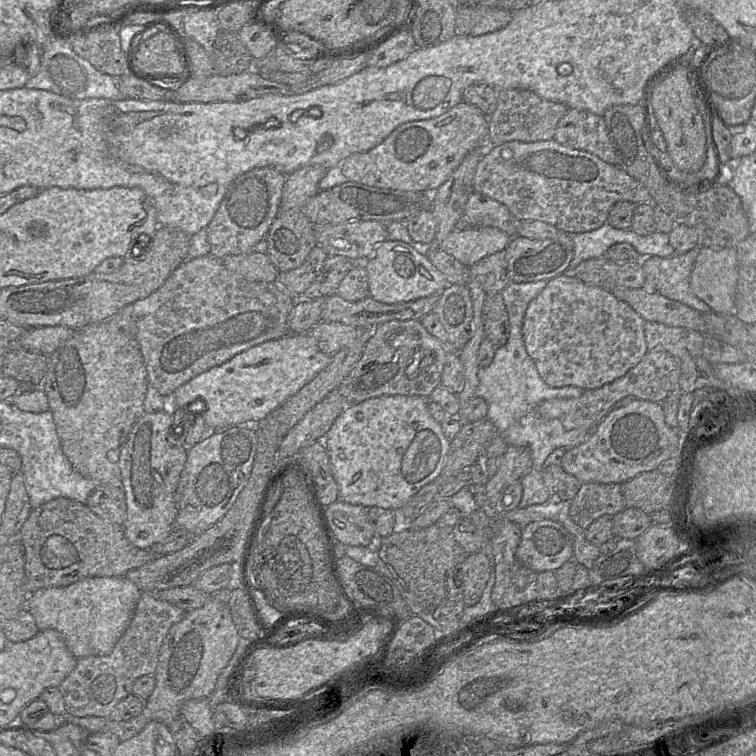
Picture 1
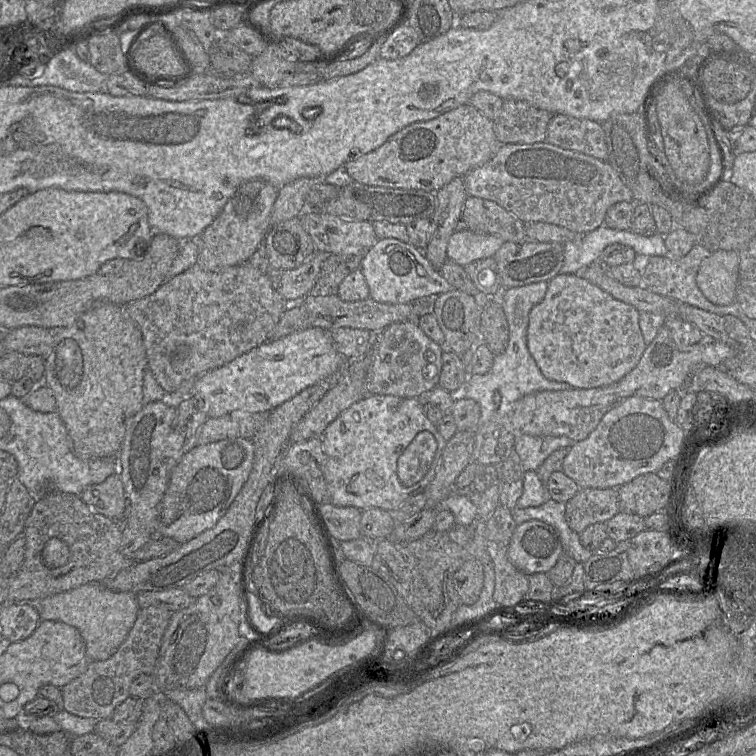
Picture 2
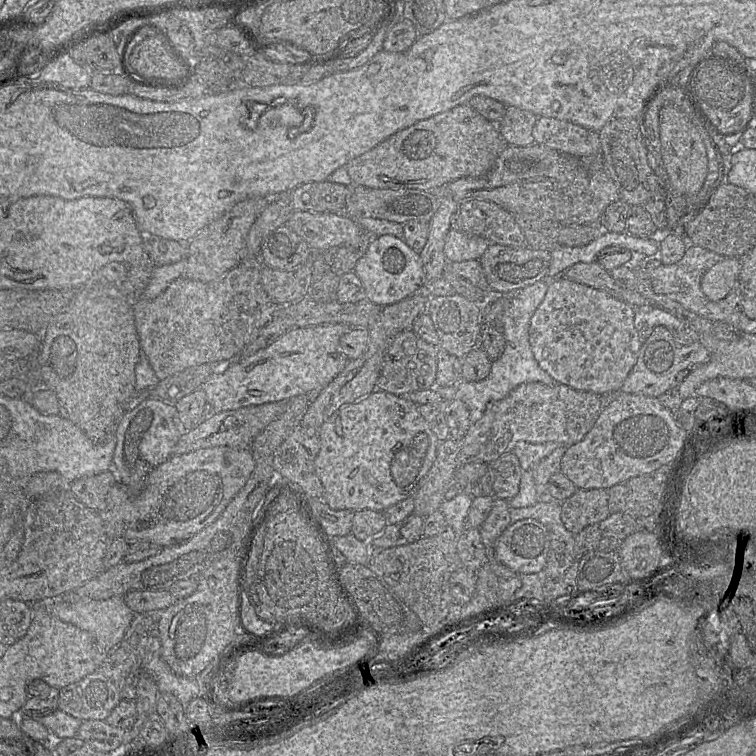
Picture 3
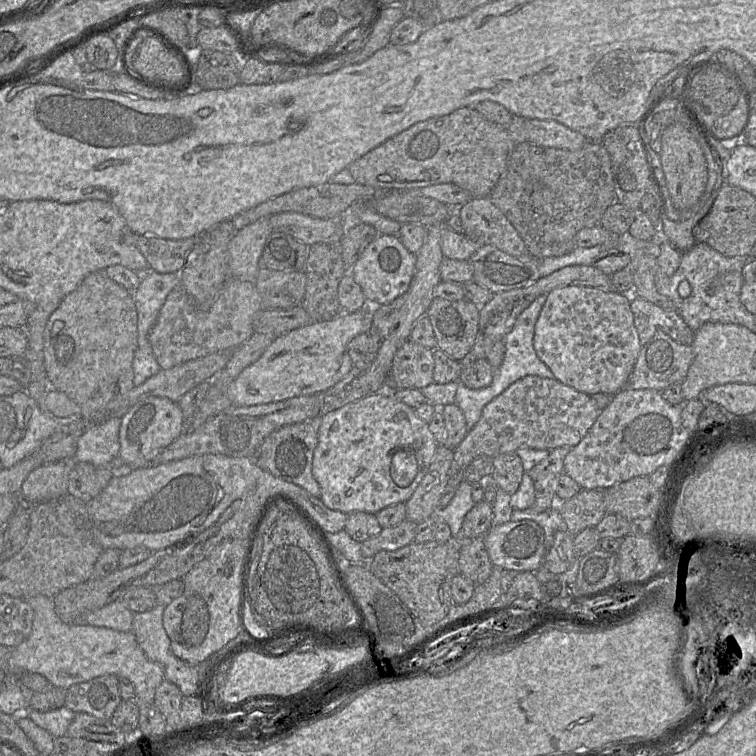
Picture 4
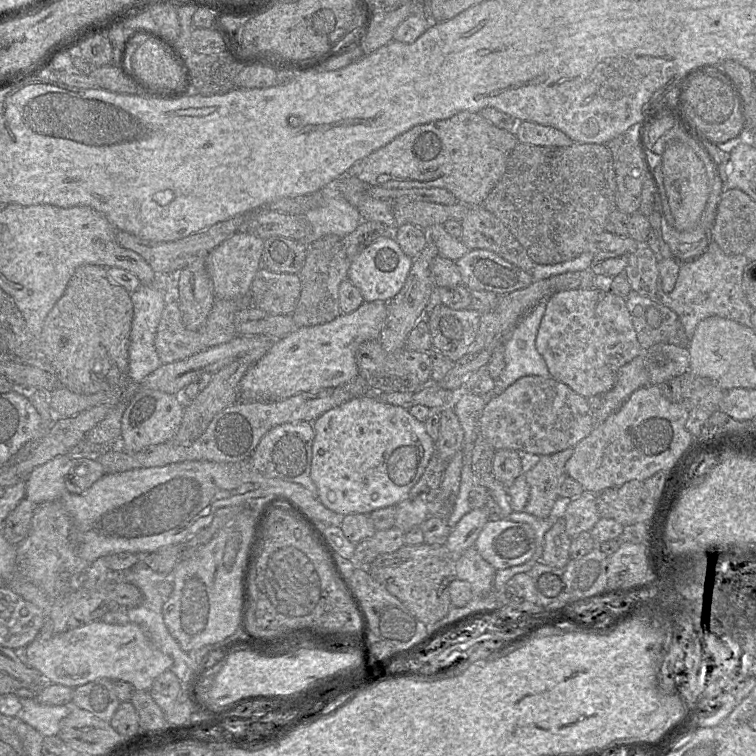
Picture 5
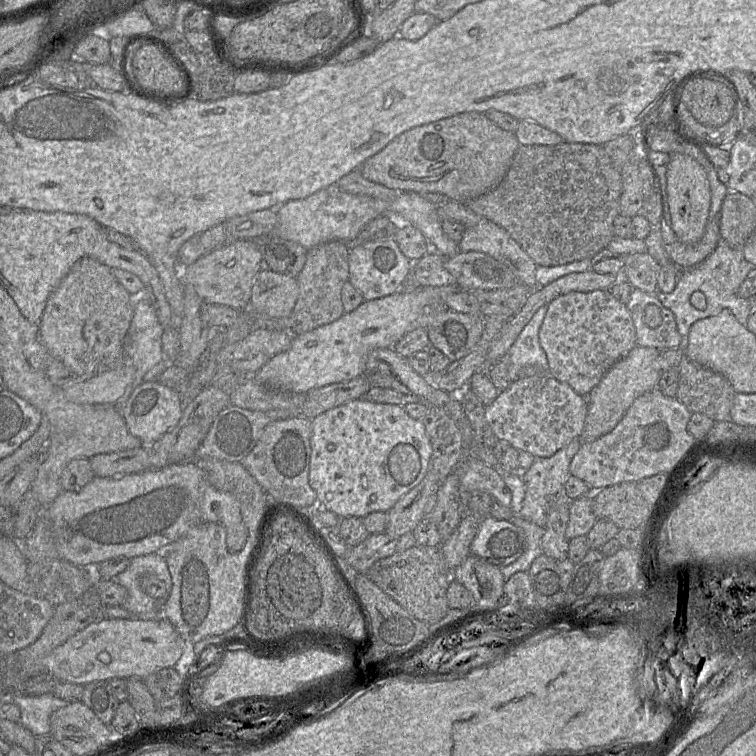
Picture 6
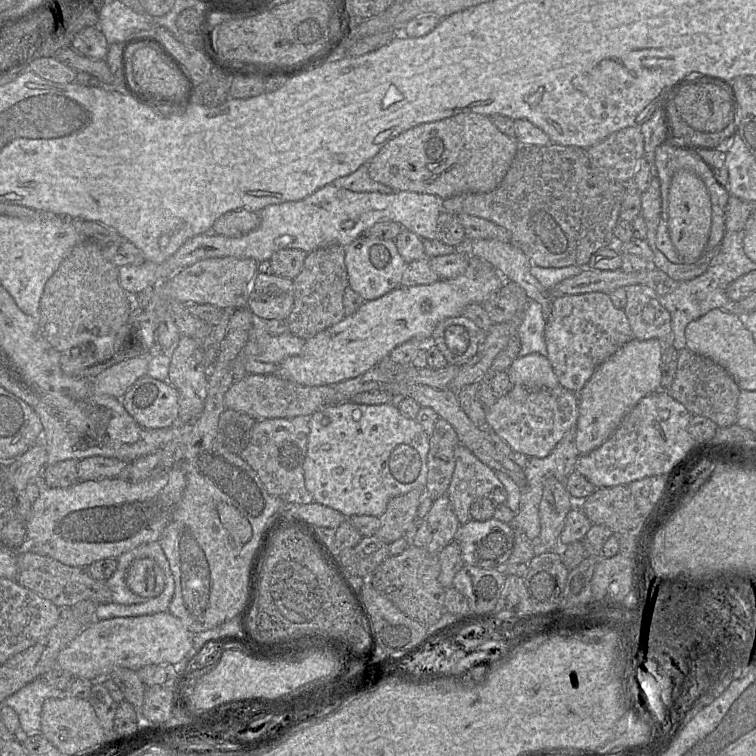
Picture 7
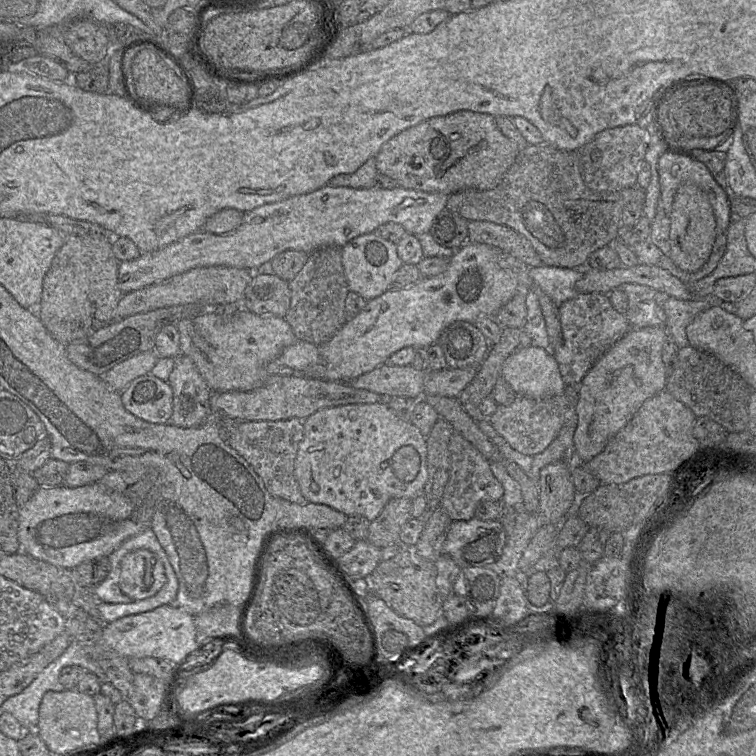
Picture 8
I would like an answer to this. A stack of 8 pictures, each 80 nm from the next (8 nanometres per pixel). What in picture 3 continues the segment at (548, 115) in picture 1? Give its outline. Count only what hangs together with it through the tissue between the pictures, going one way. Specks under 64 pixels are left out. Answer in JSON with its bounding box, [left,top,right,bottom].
[497,106,538,146]

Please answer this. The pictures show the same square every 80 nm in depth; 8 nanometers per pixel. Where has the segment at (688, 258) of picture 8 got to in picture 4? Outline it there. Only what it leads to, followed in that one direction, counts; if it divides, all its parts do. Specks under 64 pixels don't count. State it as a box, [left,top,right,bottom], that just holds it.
[660,123,708,210]

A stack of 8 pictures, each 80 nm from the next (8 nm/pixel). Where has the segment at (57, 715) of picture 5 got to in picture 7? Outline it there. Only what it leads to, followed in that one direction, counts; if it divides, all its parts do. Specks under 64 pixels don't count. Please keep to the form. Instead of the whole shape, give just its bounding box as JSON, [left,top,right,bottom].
[1,677,71,736]

